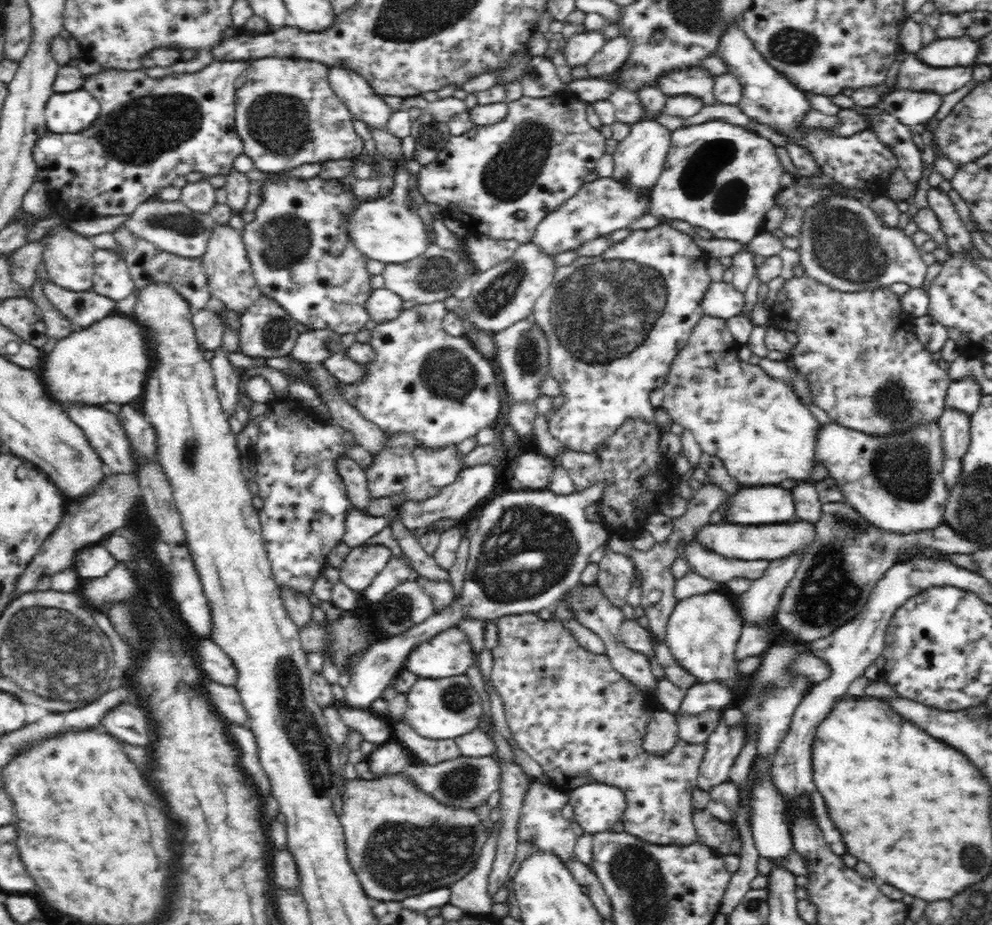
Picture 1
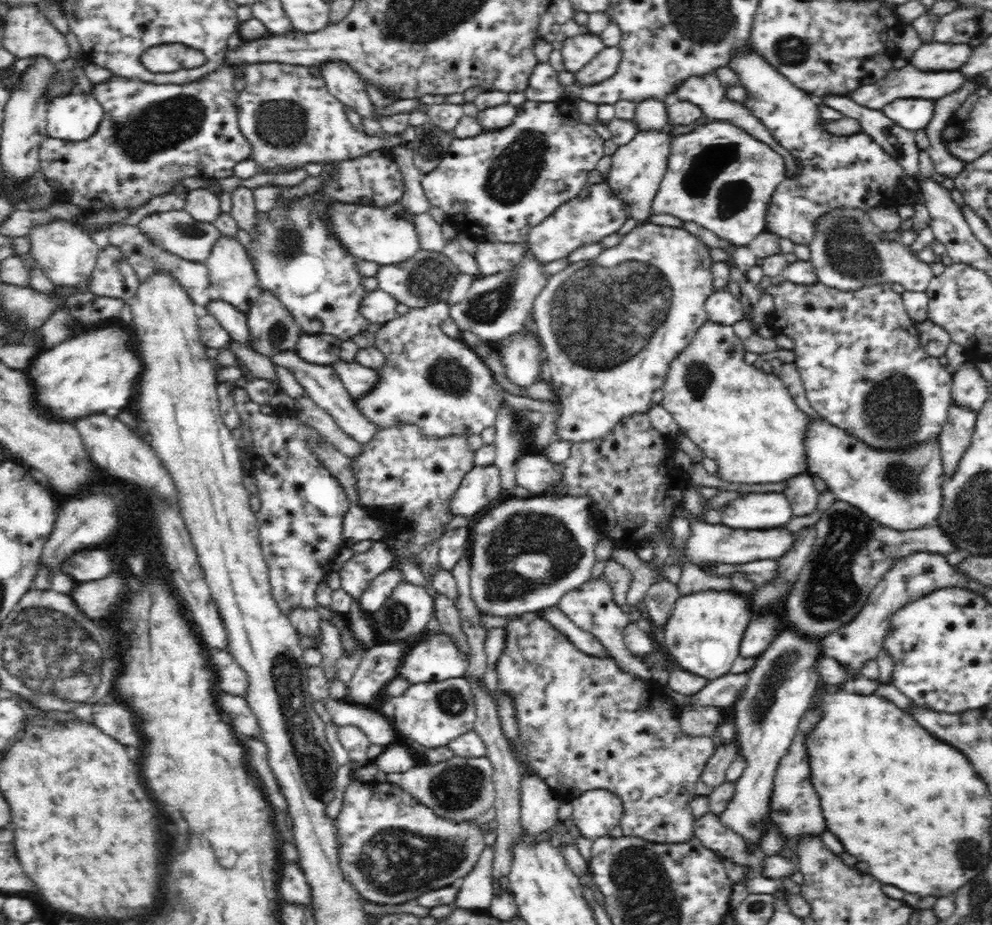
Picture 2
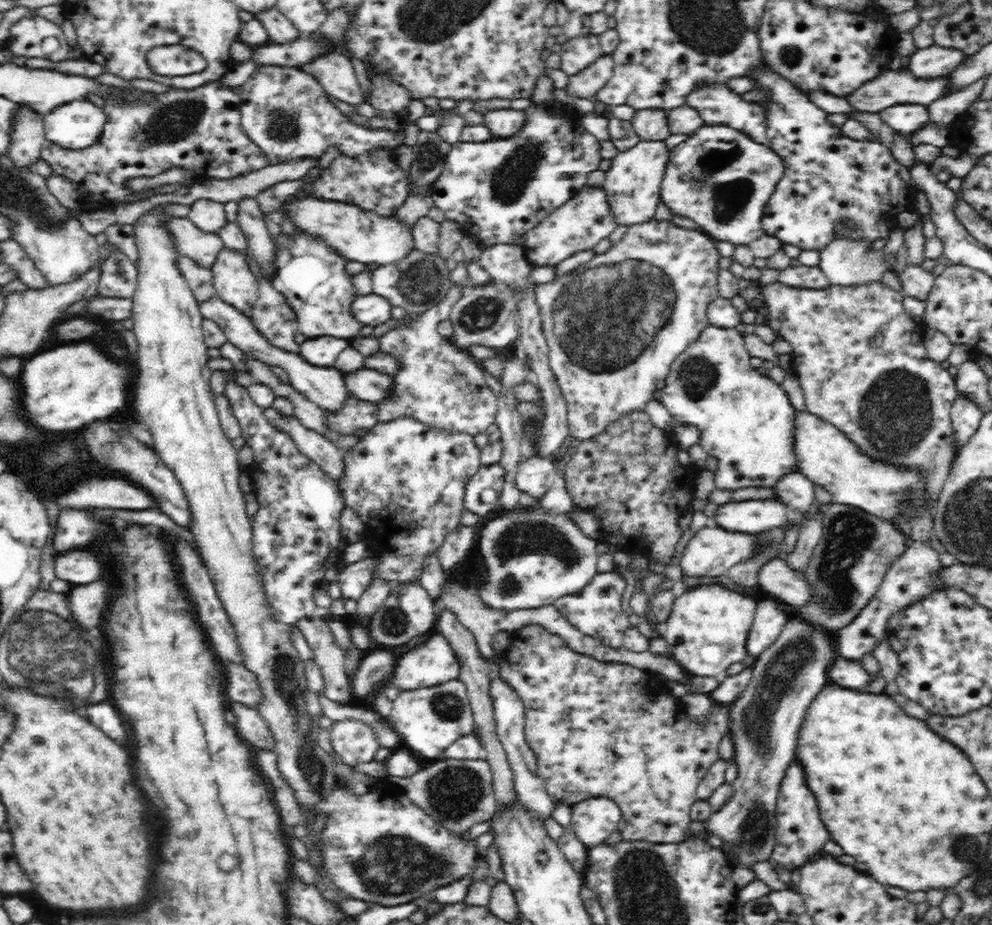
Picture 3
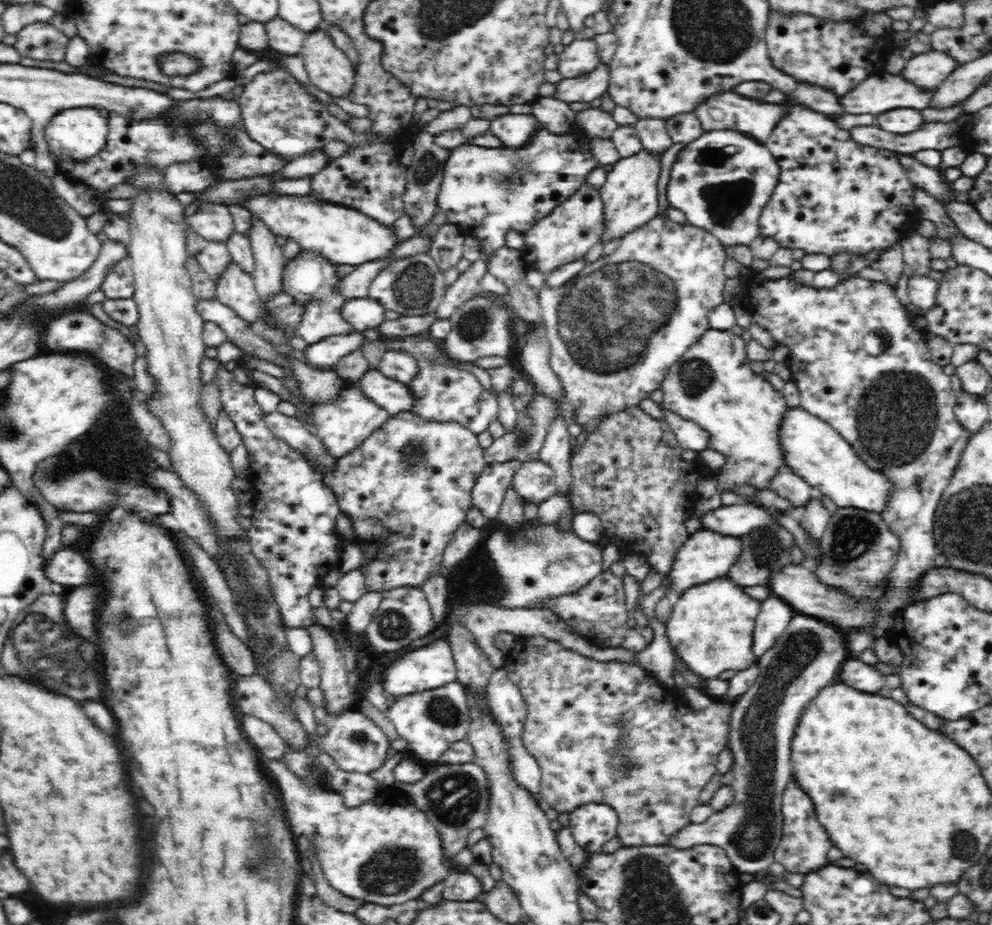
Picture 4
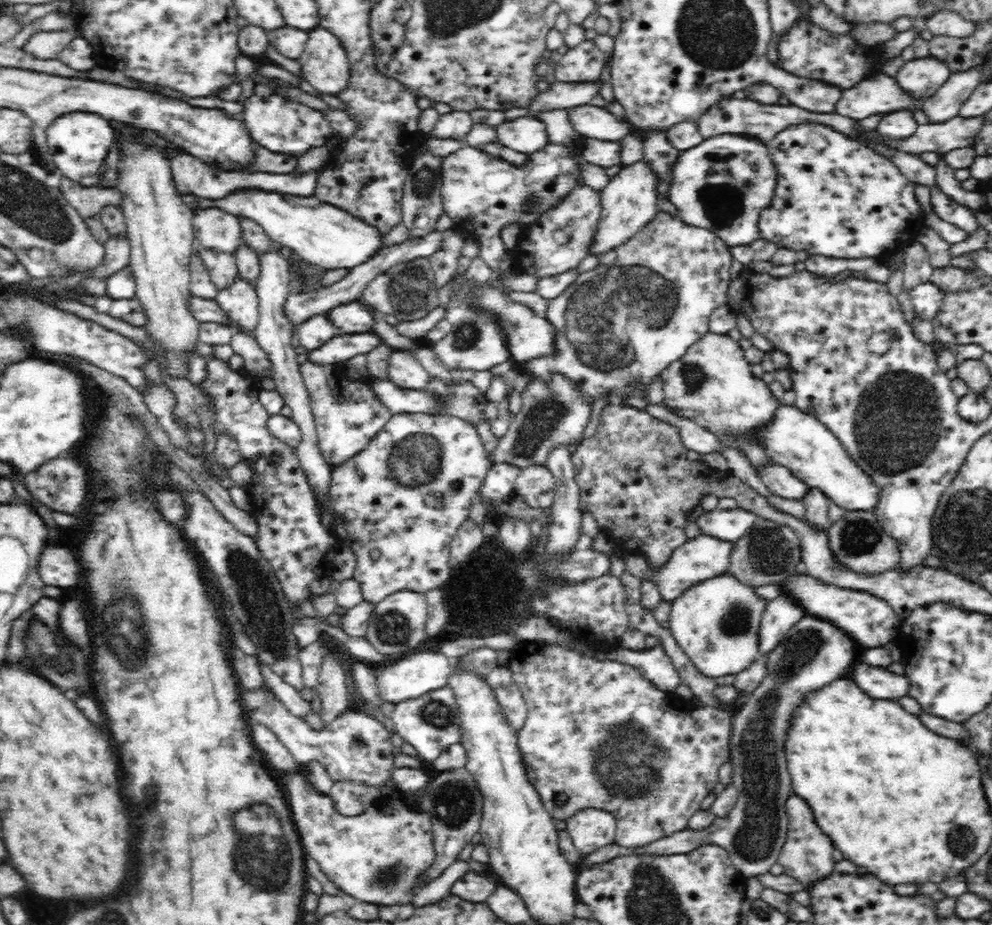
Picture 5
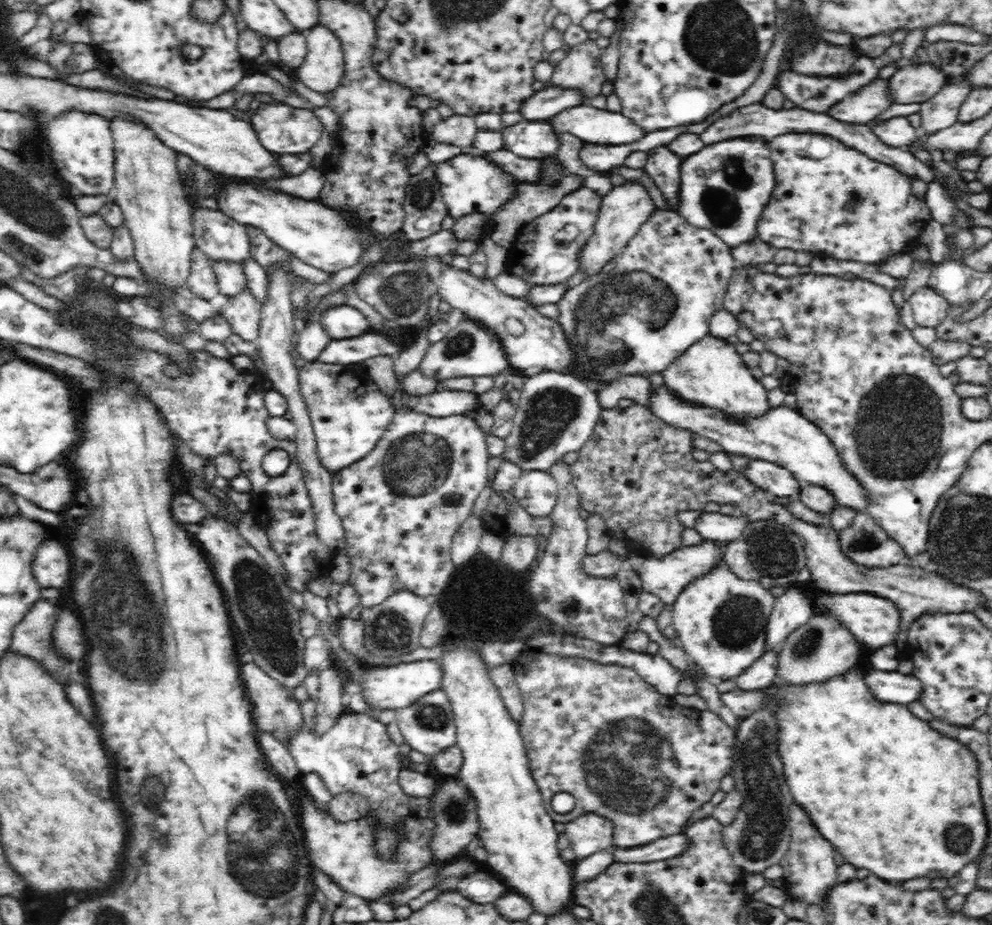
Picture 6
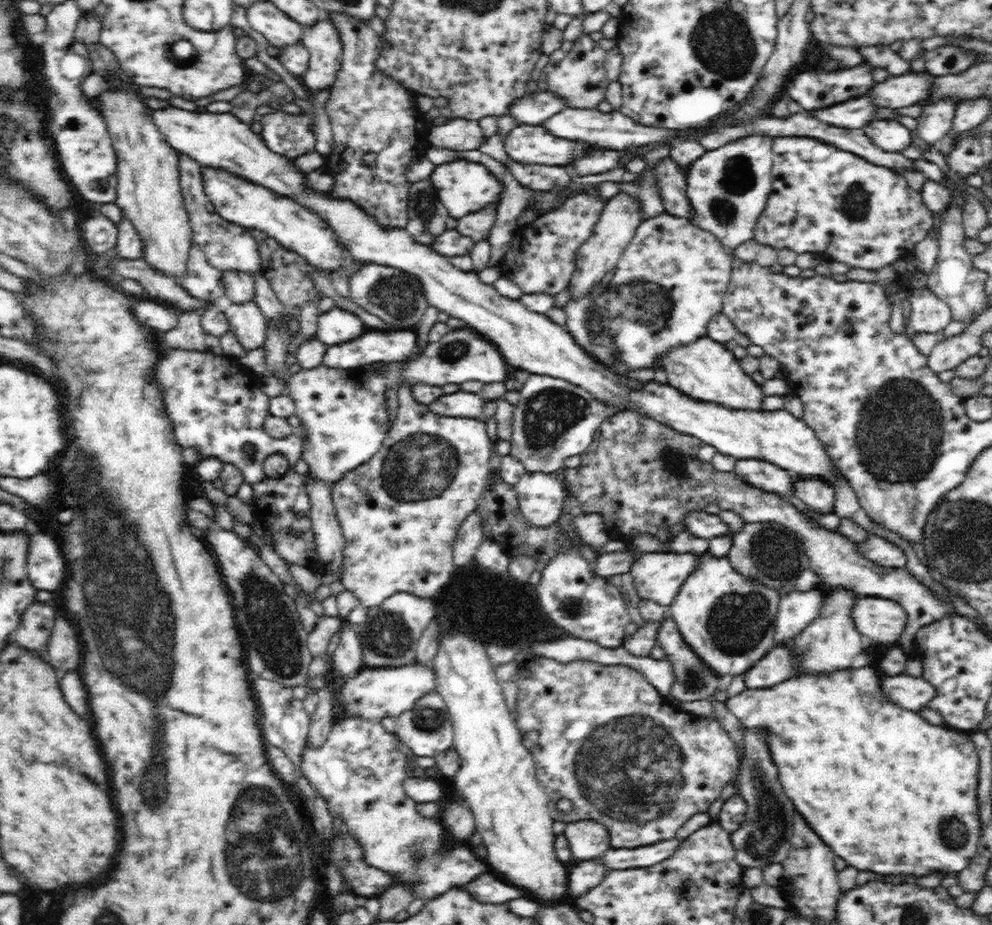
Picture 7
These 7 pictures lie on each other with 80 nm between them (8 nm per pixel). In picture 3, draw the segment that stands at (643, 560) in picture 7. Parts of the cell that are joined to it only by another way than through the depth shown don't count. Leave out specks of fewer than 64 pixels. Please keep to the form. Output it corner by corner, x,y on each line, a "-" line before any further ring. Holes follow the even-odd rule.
709,525
702,530
698,530
690,542
685,546
680,555
679,565
682,572
682,580
688,577
698,579
704,577
719,577
728,574
728,569
742,560
752,558
758,550
773,549
780,552
781,546
762,546
761,540
752,533
728,532
728,530

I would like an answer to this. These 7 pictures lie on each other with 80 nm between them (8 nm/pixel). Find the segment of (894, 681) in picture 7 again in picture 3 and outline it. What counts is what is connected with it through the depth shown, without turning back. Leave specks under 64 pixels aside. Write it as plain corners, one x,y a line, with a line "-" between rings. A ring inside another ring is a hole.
836,657
833,665
828,669
829,681
846,688
862,690
873,682
875,673
872,673
858,659
844,659

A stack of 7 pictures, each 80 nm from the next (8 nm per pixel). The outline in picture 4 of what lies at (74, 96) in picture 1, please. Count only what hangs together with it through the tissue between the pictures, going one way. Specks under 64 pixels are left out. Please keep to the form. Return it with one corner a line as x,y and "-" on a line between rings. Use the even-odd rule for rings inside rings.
72,107
64,109
50,120
45,130
45,139
48,143
48,152
56,162
90,160
96,153
105,147
109,133
108,120
94,107

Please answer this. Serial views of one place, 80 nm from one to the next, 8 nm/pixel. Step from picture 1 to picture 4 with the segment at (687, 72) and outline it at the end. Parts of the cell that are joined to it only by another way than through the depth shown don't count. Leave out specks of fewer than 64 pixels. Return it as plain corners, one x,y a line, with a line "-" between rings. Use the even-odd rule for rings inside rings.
732,90
712,95
704,103
698,105
694,113
701,123
703,133
714,132
714,129
730,129
765,143
768,140
768,136
772,136
774,128
787,115
782,106
784,105
765,103
756,99
742,97

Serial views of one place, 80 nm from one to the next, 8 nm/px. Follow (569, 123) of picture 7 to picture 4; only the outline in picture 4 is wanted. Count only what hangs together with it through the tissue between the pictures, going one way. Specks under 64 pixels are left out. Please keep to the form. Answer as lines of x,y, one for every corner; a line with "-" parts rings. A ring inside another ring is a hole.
590,106
576,111
575,120
580,131
590,138
610,139
620,128
610,112

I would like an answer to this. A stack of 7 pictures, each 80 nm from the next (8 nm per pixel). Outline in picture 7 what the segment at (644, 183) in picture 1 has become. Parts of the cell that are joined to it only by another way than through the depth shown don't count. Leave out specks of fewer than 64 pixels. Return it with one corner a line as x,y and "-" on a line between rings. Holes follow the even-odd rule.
620,192
606,200
590,238
577,250
577,267
568,286
569,298
586,296
595,285
602,282
606,274
615,271
621,254
633,239
639,224
640,209
628,194

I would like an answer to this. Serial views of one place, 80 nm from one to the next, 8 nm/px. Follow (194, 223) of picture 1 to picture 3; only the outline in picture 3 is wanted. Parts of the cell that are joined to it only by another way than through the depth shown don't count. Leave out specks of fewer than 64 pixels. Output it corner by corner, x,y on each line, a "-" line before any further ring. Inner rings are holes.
170,216
164,226
167,227
167,234
171,235
179,254
194,260
201,268
211,269
219,251
225,248
219,235
198,229
189,217

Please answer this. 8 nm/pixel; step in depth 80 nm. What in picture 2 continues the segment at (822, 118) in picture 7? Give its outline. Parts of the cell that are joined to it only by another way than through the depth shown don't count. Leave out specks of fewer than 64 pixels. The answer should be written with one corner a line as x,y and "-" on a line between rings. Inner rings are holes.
910,63
905,68
892,69
882,80
878,80
874,84
865,84
853,90
848,96
862,107
866,107
872,110
882,111
882,108
887,104
890,104
896,99
928,99
935,101
942,98
947,94
952,94
955,90
958,90
964,82
966,77
958,70
946,71
946,72
922,72
915,68

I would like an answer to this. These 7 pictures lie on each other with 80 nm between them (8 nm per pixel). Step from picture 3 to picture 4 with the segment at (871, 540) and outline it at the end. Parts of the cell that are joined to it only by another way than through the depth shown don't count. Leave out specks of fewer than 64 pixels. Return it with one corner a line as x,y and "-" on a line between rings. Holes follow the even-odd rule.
838,508
830,517
819,544
821,561
813,573
822,583
839,588
858,600
878,600
878,584
897,563
900,540
887,528
879,513
859,508

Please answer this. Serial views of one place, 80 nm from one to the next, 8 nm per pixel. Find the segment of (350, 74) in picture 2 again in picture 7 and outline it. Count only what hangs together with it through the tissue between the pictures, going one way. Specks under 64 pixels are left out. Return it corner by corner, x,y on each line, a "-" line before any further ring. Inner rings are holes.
321,17
317,24
306,28
303,34
302,45
308,50
310,56
310,64
307,71
303,74
304,86
321,91
322,88
329,88
337,79
343,56
343,43
339,38
339,32
335,29
331,20

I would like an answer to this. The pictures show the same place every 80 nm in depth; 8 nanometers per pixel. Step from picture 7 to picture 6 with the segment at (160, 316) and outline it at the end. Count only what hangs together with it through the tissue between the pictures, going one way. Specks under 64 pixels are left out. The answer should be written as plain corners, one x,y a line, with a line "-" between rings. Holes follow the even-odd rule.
144,296
134,299
123,299
117,304
117,314
127,318
137,327
160,331
162,328
161,312

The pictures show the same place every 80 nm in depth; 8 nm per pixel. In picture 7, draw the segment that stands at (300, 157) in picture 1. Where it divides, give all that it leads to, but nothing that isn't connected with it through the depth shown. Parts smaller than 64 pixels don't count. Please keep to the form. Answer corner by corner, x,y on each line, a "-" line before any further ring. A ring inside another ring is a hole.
274,112
262,118
261,136
272,151
290,160
315,151
315,138
310,116
290,116

